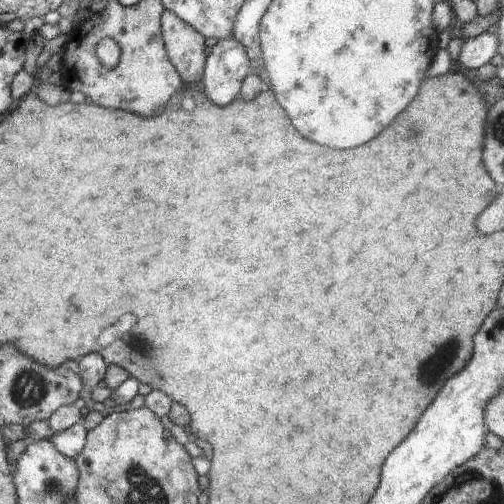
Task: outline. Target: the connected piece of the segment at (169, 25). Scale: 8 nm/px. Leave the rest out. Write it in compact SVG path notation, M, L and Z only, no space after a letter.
M166 10L161 16L161 29L168 58L186 89L200 87L207 59L205 38L176 14Z

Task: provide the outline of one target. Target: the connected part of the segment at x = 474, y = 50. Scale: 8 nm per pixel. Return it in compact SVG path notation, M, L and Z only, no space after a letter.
M488 30L477 37L466 39L457 62L461 68L476 70L497 54L499 38L493 30Z

